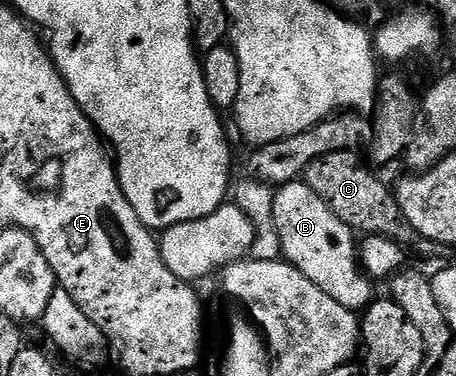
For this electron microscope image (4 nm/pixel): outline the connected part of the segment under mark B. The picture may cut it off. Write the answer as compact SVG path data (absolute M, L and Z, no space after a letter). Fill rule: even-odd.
M304 180L289 182L272 195L271 226L277 229L274 230L275 237L281 245L284 261L327 292L327 296L354 312L364 311L374 301L374 283L359 265L359 242L355 231Z

